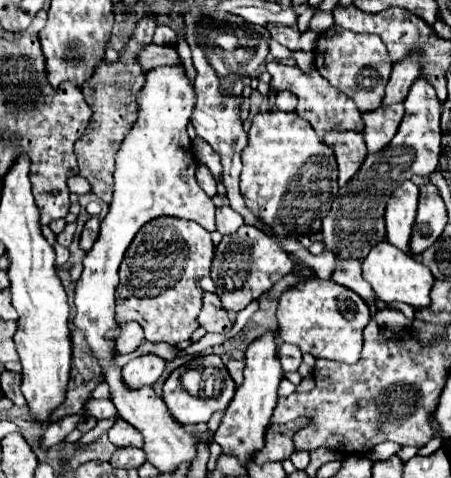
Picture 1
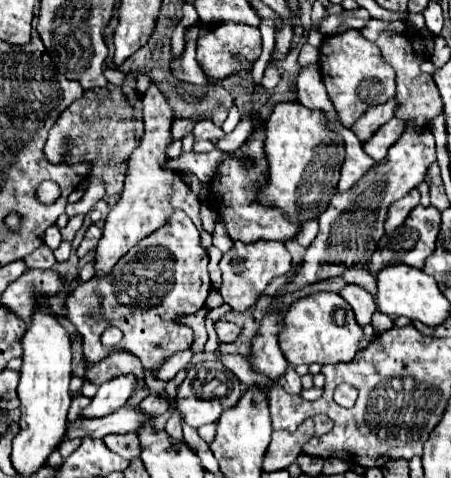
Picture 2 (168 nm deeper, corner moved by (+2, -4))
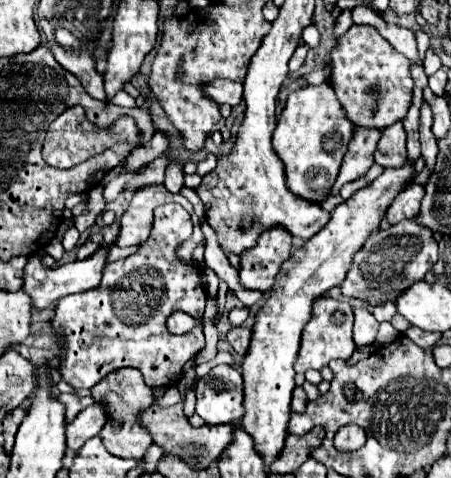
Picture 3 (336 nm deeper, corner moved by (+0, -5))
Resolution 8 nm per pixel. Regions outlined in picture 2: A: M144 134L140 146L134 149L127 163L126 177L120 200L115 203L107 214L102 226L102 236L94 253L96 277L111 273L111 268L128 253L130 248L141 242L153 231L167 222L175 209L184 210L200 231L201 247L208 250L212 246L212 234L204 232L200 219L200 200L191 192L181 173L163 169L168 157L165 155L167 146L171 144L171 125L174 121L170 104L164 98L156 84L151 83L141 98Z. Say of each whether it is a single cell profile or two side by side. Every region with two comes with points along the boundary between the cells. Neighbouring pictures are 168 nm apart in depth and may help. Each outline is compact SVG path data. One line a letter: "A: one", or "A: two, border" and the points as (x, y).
A: one

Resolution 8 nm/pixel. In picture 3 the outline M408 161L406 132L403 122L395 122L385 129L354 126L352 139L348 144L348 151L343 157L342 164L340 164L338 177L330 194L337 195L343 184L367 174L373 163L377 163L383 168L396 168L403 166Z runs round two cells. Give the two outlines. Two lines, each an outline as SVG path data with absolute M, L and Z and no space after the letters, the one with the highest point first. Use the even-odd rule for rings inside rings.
M395 122L382 129L382 135L374 152L374 163L383 168L396 168L403 166L408 161L403 122Z
M354 126L348 151L340 164L338 177L330 194L337 195L343 184L367 174L374 163L374 152L381 135L382 129Z

